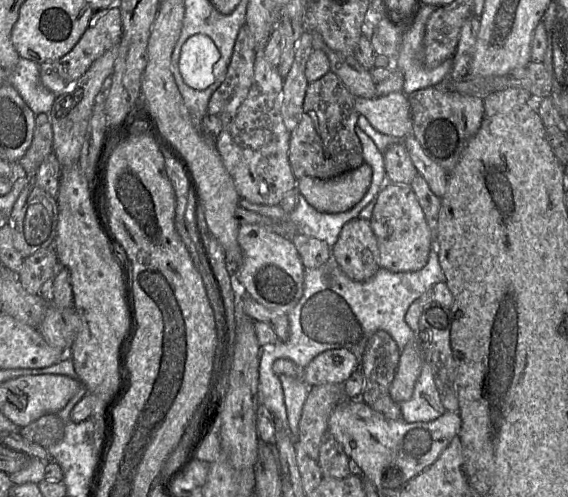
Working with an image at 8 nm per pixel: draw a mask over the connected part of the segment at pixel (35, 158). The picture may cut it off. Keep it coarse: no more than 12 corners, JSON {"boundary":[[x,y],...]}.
{"boundary":[[49,113],[35,116],[31,145],[19,159],[27,176],[35,176],[53,153]]}

